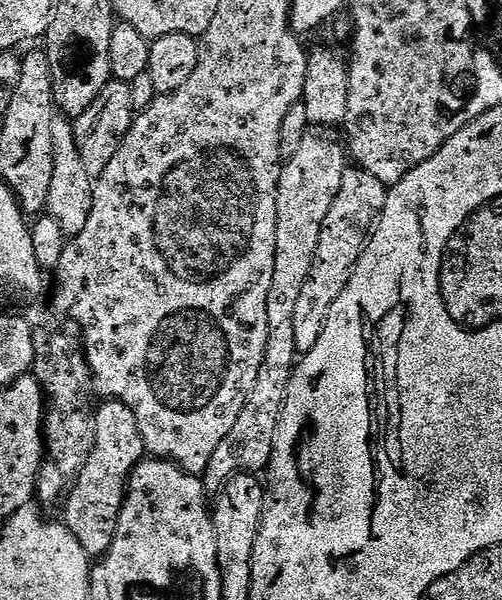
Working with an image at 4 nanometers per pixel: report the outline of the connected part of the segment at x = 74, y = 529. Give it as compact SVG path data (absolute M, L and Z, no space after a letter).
M103 401L100 404L93 415L95 444L89 453L89 461L85 461L65 496L65 526L71 530L73 537L77 537L88 557L102 557L111 548L123 504L127 501L127 484L131 473L145 458L141 429L134 413L118 401Z

